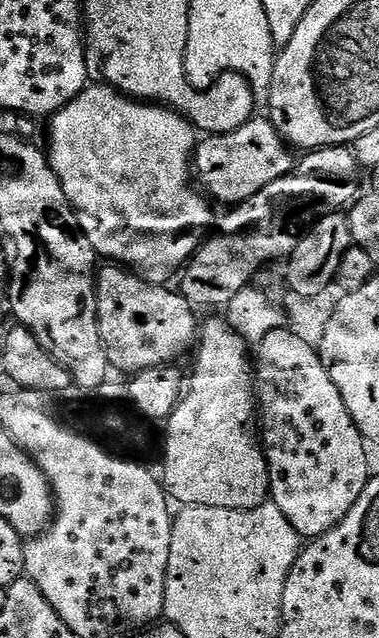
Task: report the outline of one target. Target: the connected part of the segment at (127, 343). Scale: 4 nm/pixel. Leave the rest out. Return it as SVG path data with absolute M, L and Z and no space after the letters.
M107 265L95 281L97 317L101 341L112 368L126 373L144 371L176 362L178 355L190 352L197 343L197 323L191 303L178 290L140 279L122 265Z

